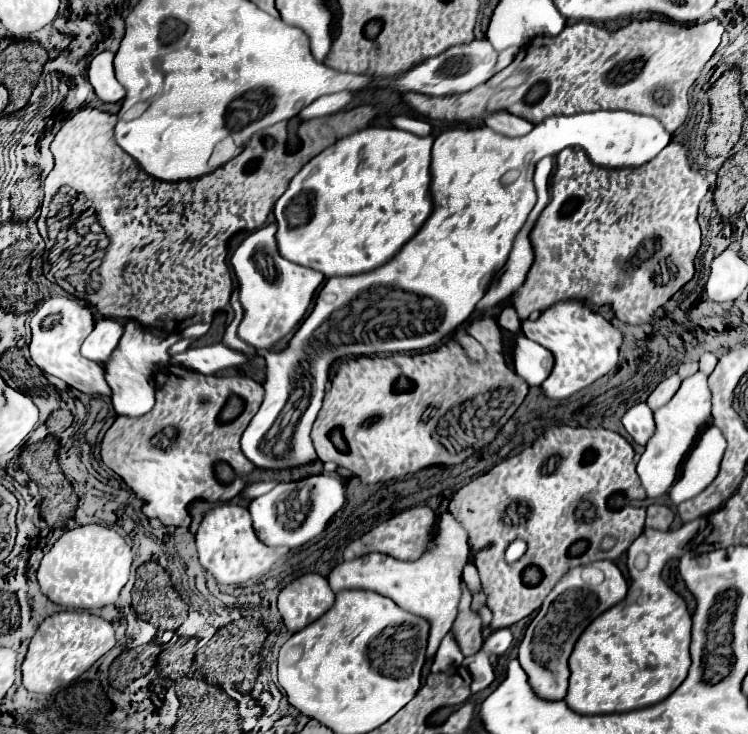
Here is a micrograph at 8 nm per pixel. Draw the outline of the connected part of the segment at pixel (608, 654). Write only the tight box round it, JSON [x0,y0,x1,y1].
[565,517,705,715]

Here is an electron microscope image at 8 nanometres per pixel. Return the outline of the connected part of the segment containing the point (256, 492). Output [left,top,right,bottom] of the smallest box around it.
[240,482,277,499]

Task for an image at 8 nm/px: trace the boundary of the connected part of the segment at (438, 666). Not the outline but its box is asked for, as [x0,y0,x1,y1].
[431,633,463,673]

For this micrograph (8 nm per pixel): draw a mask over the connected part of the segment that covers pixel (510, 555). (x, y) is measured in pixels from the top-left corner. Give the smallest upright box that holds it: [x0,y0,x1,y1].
[505,539,527,563]

